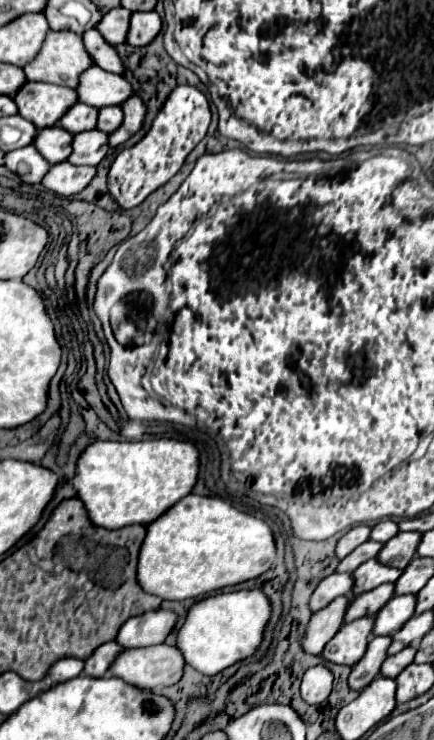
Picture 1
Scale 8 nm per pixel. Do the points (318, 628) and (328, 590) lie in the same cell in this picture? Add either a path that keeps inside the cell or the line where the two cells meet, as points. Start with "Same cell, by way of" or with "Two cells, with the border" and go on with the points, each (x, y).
Two cells, with the border (314, 613), (326, 608), (339, 596), (346, 596), (352, 593)

